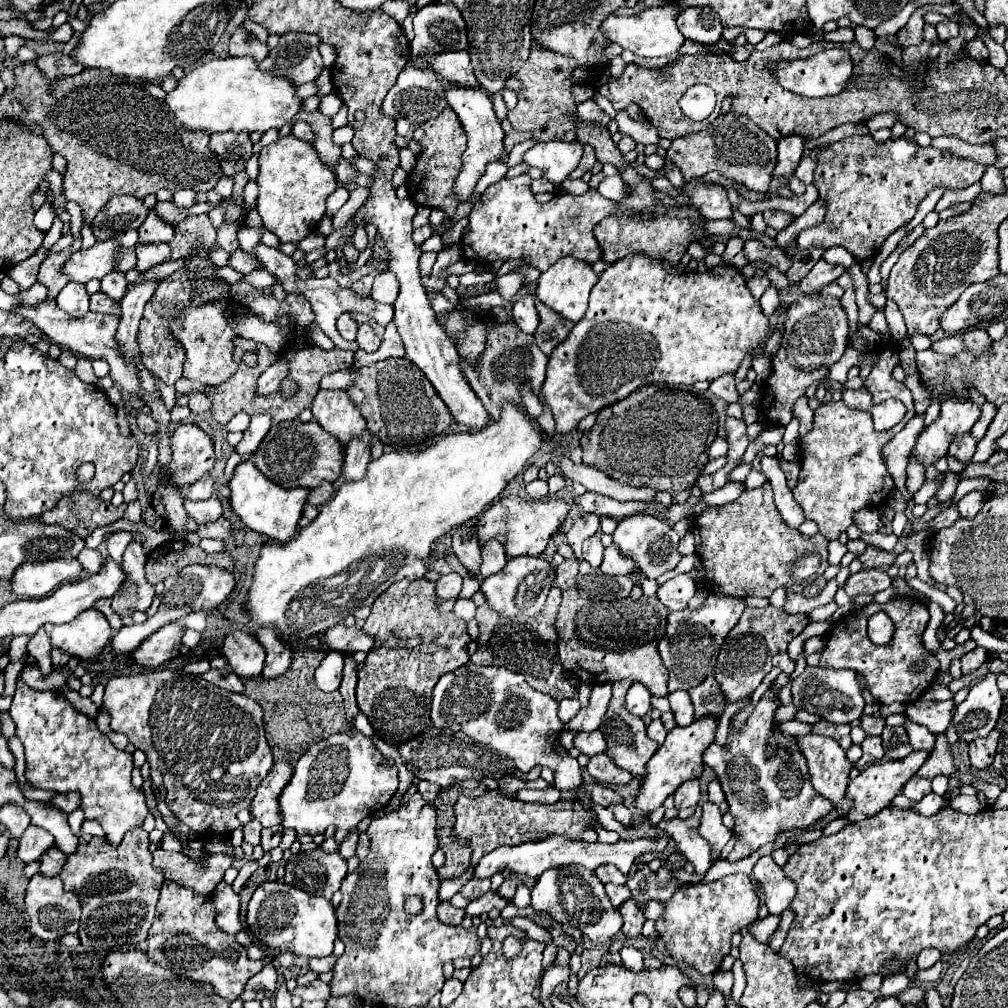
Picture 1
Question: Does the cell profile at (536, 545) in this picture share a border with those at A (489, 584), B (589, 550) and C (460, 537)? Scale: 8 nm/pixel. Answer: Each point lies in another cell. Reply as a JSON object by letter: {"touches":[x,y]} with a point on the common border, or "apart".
{"A":{"touches":[525,555]},"B":"apart","C":{"touches":[476,536]}}

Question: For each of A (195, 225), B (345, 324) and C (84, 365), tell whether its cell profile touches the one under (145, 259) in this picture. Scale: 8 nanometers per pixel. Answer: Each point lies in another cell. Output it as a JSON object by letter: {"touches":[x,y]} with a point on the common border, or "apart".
{"A":{"touches":[170,251]},"B":"apart","C":"apart"}

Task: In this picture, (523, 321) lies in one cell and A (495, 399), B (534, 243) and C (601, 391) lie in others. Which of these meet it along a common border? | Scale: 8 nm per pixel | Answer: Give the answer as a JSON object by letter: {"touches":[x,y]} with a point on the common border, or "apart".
{"A":{"touches":[521,329]},"B":"apart","C":"apart"}

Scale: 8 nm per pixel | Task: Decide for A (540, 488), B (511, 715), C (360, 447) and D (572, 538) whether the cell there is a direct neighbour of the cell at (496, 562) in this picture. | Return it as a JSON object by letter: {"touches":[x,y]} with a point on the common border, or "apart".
{"A":"apart","B":"apart","C":"apart","D":"apart"}

